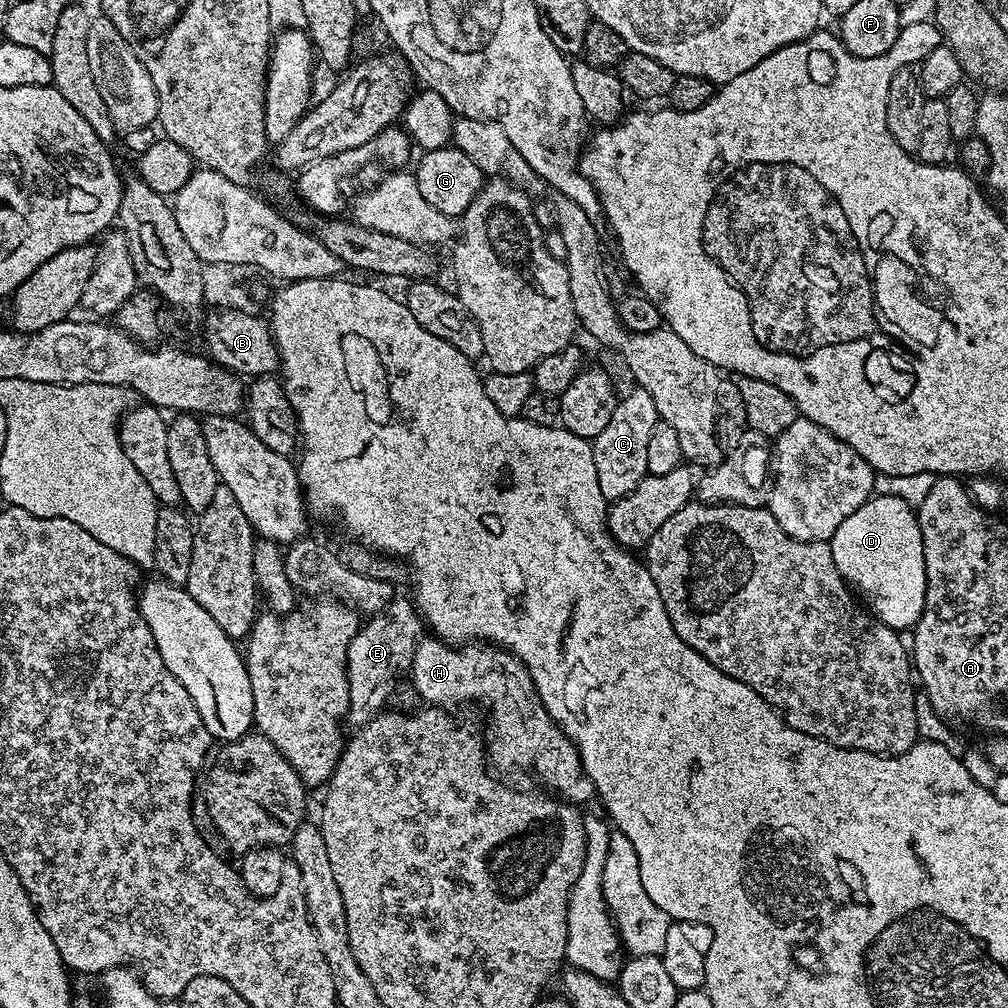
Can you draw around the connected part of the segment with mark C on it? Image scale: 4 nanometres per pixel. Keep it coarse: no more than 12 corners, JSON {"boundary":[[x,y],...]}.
{"boundary":[[637,386],[592,442],[605,500],[648,475],[657,406]]}

